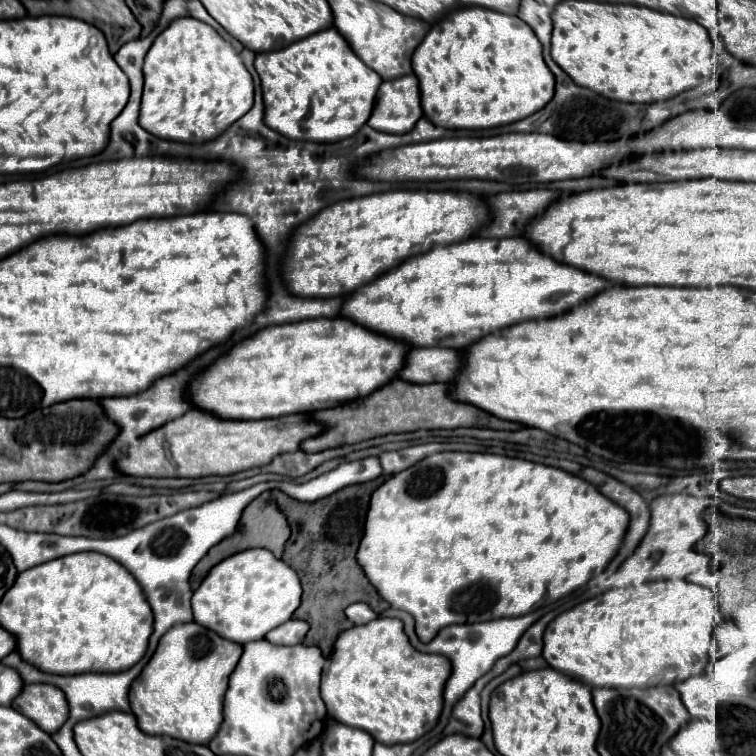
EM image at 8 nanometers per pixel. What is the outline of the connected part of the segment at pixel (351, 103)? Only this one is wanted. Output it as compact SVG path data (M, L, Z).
M328 28L282 50L256 54L268 128L306 142L338 142L354 136L370 118L382 78L370 70L338 34Z

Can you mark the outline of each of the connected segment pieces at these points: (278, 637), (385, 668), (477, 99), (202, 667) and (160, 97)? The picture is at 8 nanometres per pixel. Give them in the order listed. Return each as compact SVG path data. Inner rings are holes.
M290 620L290 622L284 622L282 626L274 628L274 632L266 634L266 640L272 644L296 646L296 644L302 644L308 630L310 630L310 626L304 620Z
M376 618L366 626L354 626L342 632L334 644L332 656L324 664L322 672L322 698L326 702L328 714L352 728L368 732L380 744L402 744L414 742L428 734L442 714L444 706L444 684L450 678L452 664L440 654L424 654L412 648L408 636L404 634L404 624L398 618Z
M482 6L454 10L432 24L426 38L412 54L412 70L420 80L422 110L426 118L442 128L478 130L510 124L538 112L554 96L554 74L542 58L542 44L534 30L518 16Z
M196 622L170 628L162 636L156 654L150 658L140 676L130 686L130 706L138 720L138 728L150 736L172 736L190 744L208 744L222 724L222 700L228 688L228 678L234 672L240 656L240 644L228 642L226 638Z
M176 18L154 40L144 60L144 96L138 122L150 134L180 142L216 138L252 106L252 76L232 44L212 26Z

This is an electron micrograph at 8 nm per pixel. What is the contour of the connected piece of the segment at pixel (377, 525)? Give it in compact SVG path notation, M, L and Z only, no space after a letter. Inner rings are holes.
M440 452L432 454L424 460L420 460L416 466L410 466L398 474L394 474L390 480L386 480L370 500L370 510L366 516L366 534L358 548L358 562L364 568L370 582L376 586L380 594L384 594L384 600L390 602L396 610L406 610L416 618L416 634L422 642L430 642L438 634L438 630L452 626L452 624L476 624L486 622L494 618L510 618L514 616L526 616L528 612L552 604L580 586L588 584L592 578L600 576L610 560L620 552L626 530L630 526L630 514L622 510L616 502L610 502L604 494L596 490L590 482L586 482L580 476L574 476L566 470L528 462L522 458L510 458L510 456L498 456L498 454L478 454L478 452Z

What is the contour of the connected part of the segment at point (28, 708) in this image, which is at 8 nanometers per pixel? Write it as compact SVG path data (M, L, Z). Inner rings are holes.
M28 684L12 706L38 722L48 734L54 734L70 714L66 694L52 684Z

